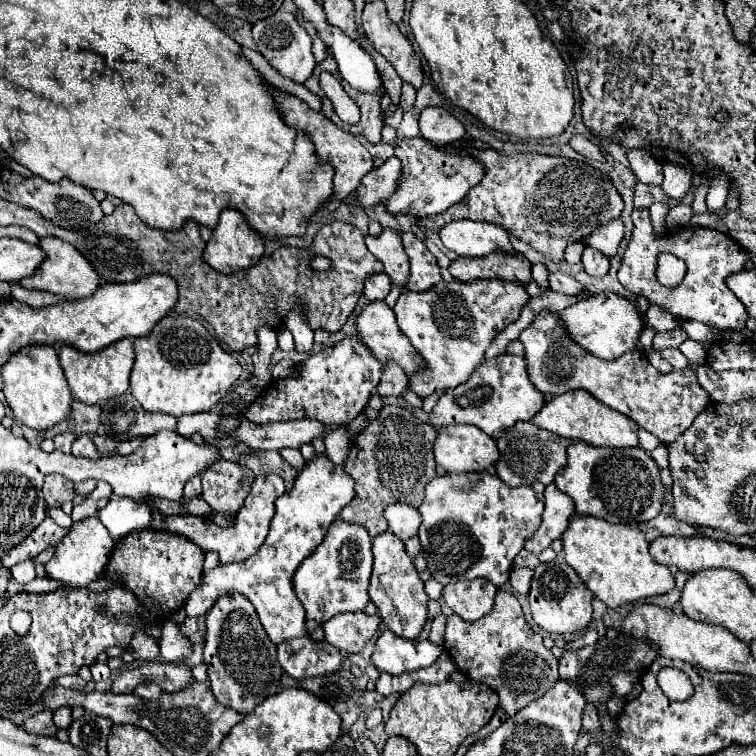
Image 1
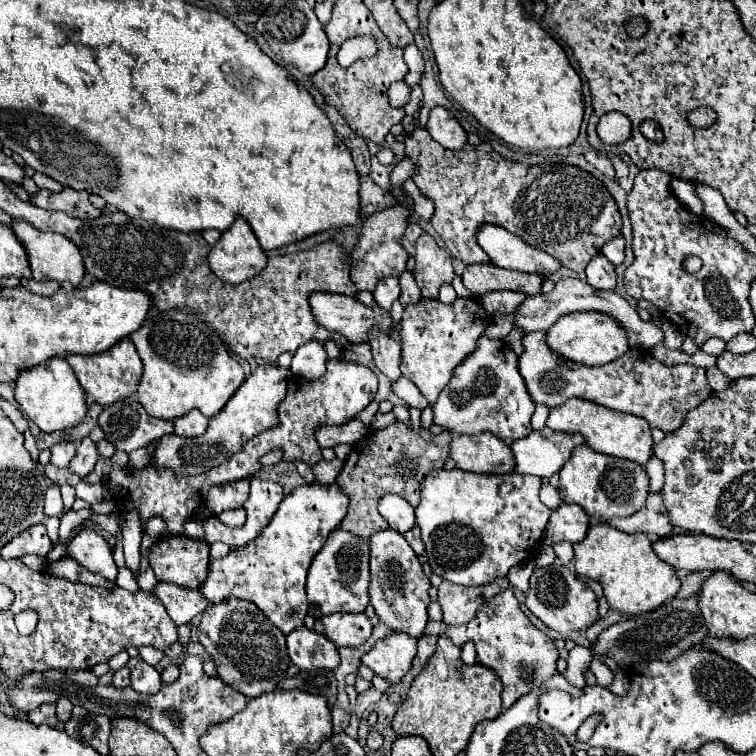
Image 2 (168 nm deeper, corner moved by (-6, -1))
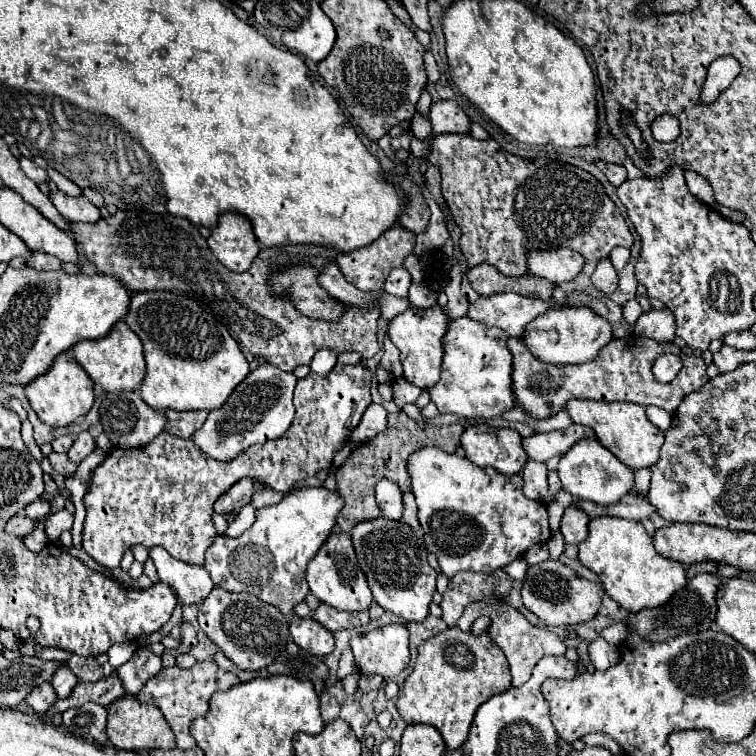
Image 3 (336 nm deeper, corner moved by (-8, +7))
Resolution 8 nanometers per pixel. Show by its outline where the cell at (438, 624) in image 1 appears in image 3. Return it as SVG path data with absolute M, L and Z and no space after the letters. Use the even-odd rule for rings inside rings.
M449 627L445 633L427 639L419 647L413 673L399 693L397 711L407 723L433 725L441 733L445 747L453 751L465 743L479 705L509 687L511 675L503 651L485 633L473 637L459 627Z

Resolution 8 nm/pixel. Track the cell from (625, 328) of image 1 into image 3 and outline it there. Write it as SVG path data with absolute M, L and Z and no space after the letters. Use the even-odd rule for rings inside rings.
M559 307L543 313L539 319L527 325L523 341L531 349L537 359L555 365L573 365L573 363L587 363L595 359L595 355L613 341L613 329L607 319L597 315L589 307Z

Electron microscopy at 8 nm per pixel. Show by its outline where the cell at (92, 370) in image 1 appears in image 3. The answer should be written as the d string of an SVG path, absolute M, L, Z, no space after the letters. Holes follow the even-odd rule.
M119 321L111 333L95 341L79 341L73 349L73 357L87 371L87 375L103 387L107 393L119 393L125 389L135 389L145 377L145 359L141 339L129 329L125 321Z

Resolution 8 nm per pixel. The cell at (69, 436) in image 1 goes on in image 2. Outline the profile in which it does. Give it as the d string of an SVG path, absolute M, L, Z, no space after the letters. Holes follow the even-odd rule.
M61 441L55 447L51 447L51 463L57 467L69 467L73 455L75 455L73 441Z

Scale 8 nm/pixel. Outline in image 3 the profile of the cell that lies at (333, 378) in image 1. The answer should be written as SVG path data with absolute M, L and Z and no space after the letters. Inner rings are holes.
M335 365L329 375L321 377L317 373L309 373L307 377L297 381L295 387L295 419L285 435L279 439L249 447L247 451L239 453L235 459L221 463L215 459L207 459L201 451L195 451L191 447L189 439L181 439L175 435L167 435L165 431L157 435L147 447L135 447L135 449L113 449L105 461L95 469L93 481L89 487L89 493L85 495L85 525L83 525L83 549L89 557L93 557L99 565L113 569L119 567L125 549L133 545L143 545L147 549L151 547L163 547L169 551L175 559L181 559L185 563L203 565L203 555L207 547L217 537L213 525L211 525L211 513L215 499L225 493L233 483L237 483L243 477L259 479L261 483L267 483L267 487L287 493L293 489L293 485L299 479L311 477L321 469L329 469L333 463L335 451L347 441L347 435L351 429L357 427L363 411L371 405L371 377L373 373L363 365Z

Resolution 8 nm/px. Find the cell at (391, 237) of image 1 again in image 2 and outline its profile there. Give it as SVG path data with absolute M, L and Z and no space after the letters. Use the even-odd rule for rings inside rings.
M405 271L405 273L399 277L399 281L401 281L401 297L399 297L401 305L419 303L419 301L421 301L421 291L419 291L419 287L415 285L413 273Z

